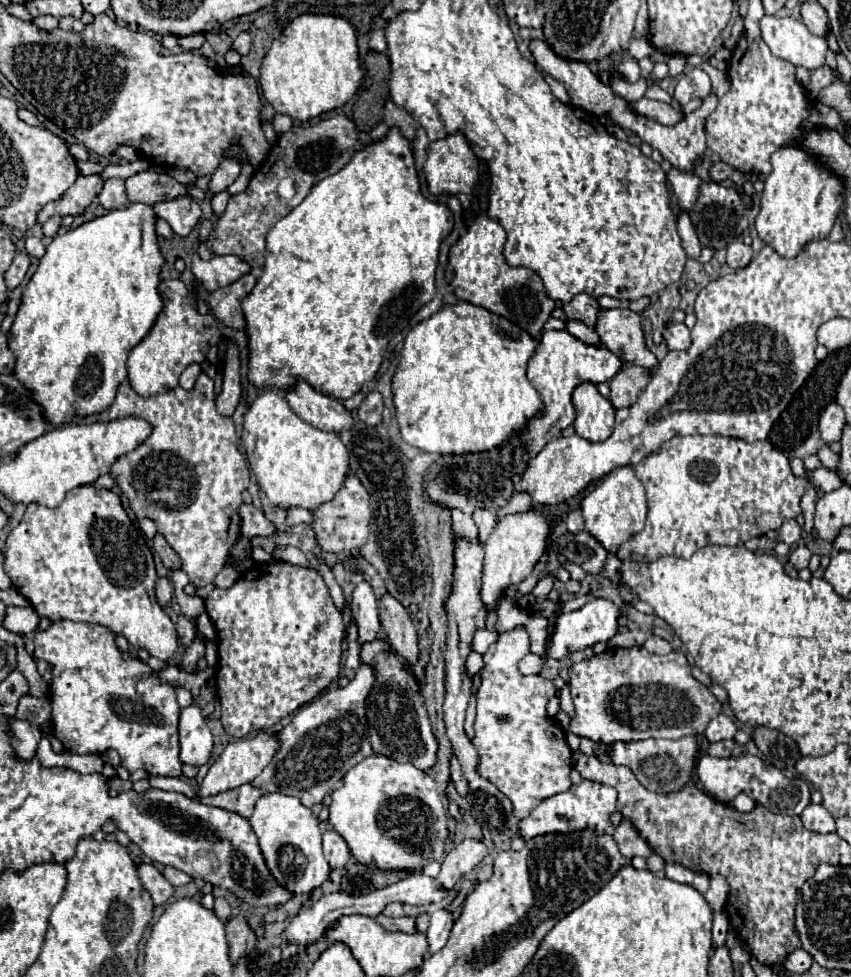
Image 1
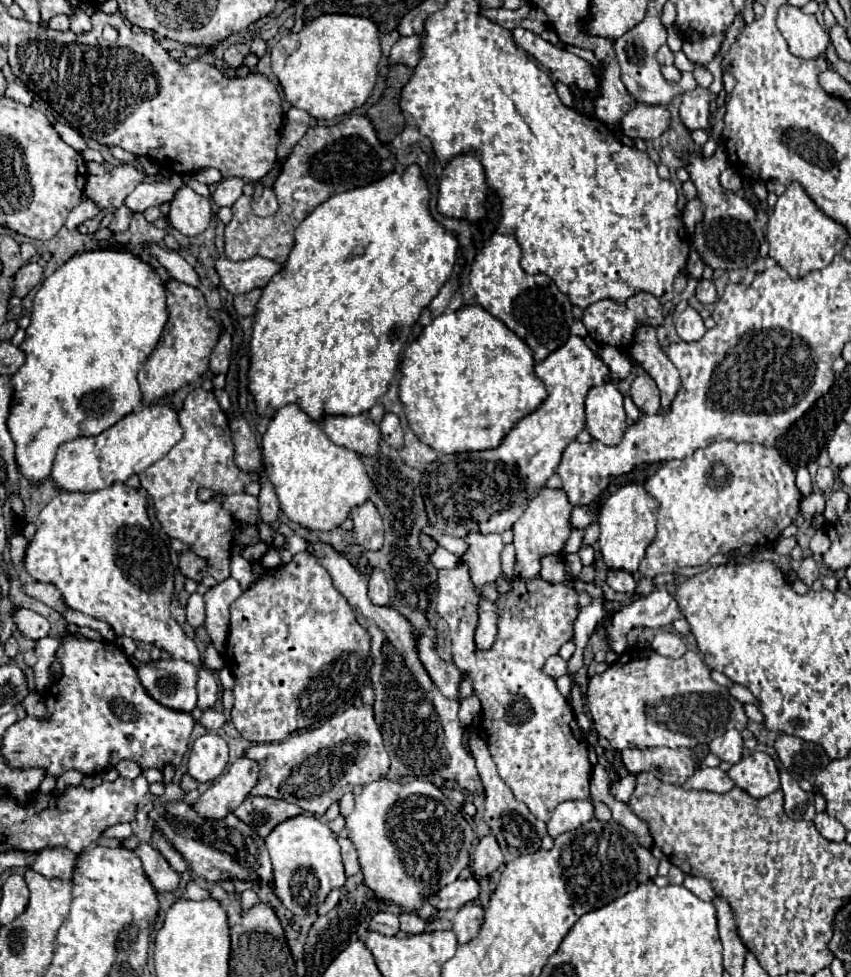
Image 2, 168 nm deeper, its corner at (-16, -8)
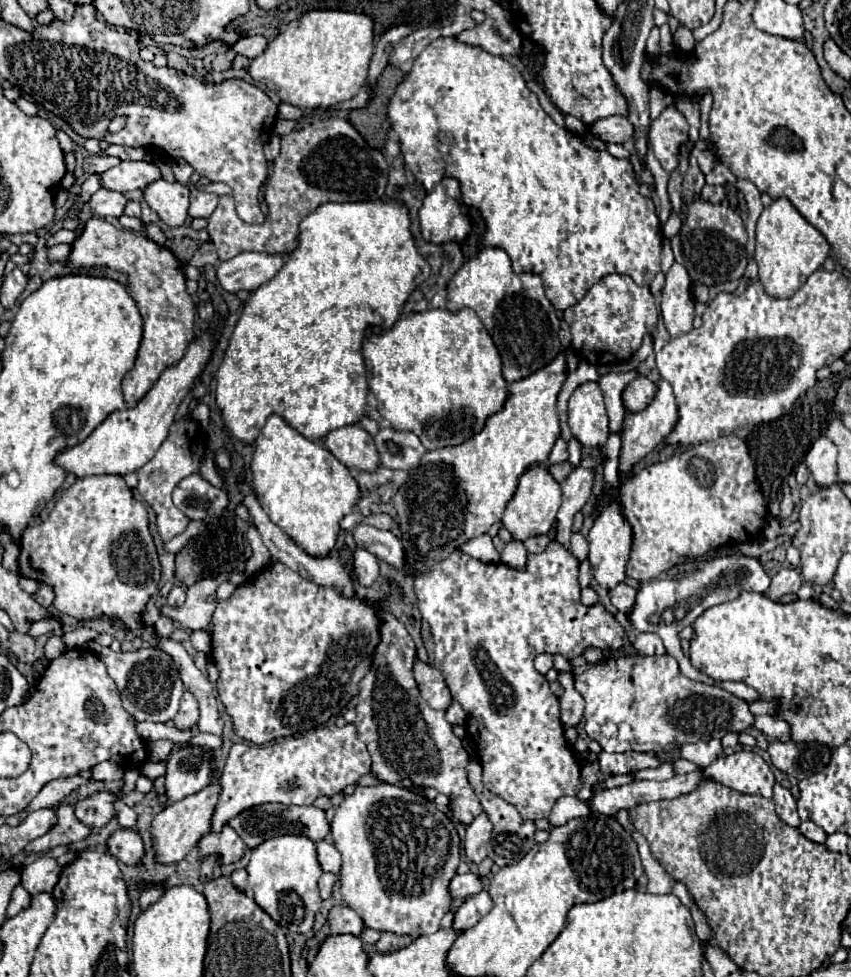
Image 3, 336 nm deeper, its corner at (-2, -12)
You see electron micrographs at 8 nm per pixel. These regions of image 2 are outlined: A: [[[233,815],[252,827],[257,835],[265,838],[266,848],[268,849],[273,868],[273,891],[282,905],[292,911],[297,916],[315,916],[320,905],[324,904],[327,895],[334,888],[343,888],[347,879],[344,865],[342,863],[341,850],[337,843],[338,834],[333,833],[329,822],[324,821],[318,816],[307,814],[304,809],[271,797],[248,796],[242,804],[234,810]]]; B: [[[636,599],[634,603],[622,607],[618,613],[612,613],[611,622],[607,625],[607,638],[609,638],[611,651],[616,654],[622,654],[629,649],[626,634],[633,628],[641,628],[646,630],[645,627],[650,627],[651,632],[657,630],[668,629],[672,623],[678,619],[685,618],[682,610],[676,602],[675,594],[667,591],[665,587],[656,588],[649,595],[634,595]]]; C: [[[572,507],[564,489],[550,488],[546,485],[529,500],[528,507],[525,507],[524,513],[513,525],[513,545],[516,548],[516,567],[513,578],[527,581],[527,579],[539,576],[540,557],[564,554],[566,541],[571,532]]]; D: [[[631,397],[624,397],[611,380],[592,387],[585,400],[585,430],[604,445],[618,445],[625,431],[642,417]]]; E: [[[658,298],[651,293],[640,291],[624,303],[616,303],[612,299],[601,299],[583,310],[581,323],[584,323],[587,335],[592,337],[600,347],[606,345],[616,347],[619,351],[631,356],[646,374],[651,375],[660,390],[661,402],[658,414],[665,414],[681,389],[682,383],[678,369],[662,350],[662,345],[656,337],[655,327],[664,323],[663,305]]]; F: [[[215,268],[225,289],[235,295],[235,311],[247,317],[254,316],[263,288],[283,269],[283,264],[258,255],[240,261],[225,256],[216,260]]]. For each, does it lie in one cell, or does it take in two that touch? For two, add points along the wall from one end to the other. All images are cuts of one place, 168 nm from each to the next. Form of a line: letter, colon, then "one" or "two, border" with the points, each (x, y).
A: two, border (306, 814), (298, 814), (283, 820), (264, 837)
B: one
C: one
D: two, border (624, 397), (622, 404), (625, 412), (625, 421), (629, 425)
E: two, border (655, 326), (641, 325), (635, 331), (627, 353)
F: two, border (262, 288), (256, 287), (235, 295)

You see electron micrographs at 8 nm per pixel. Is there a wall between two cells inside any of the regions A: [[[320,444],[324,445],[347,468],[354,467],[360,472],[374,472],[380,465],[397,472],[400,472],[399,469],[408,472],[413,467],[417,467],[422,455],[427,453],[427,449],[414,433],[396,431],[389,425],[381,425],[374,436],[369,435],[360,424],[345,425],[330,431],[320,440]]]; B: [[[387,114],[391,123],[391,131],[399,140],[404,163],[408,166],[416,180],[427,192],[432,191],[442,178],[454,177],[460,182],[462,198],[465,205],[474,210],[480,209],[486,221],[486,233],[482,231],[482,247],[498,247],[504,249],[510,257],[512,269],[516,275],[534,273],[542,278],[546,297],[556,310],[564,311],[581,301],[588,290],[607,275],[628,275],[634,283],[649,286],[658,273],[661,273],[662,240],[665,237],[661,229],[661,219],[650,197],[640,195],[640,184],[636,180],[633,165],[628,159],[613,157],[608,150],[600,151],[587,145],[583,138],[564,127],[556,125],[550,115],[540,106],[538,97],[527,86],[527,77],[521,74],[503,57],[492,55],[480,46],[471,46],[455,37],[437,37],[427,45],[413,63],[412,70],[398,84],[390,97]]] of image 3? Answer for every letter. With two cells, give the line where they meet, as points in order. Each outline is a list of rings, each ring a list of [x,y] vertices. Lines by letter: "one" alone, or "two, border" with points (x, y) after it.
A: two, border (373, 436), (372, 439), (380, 464)
B: one

